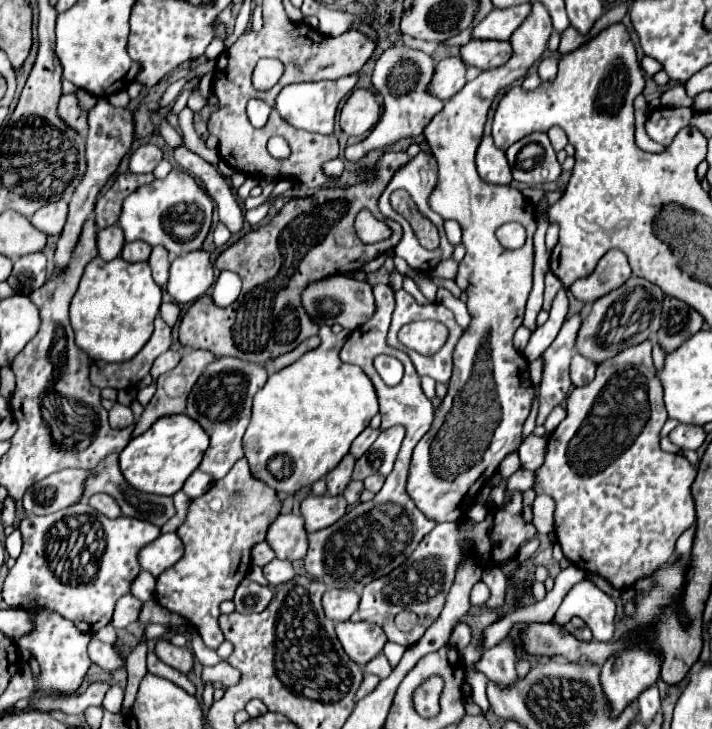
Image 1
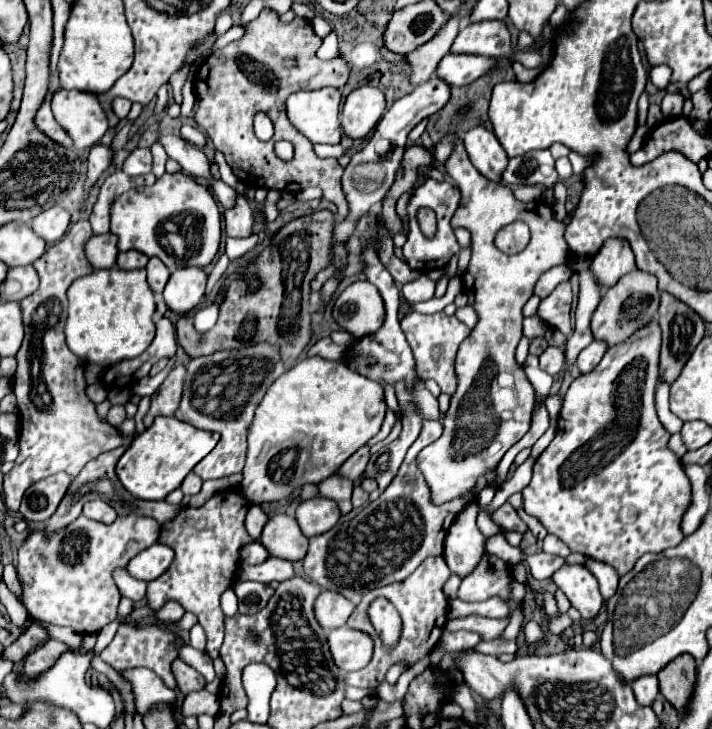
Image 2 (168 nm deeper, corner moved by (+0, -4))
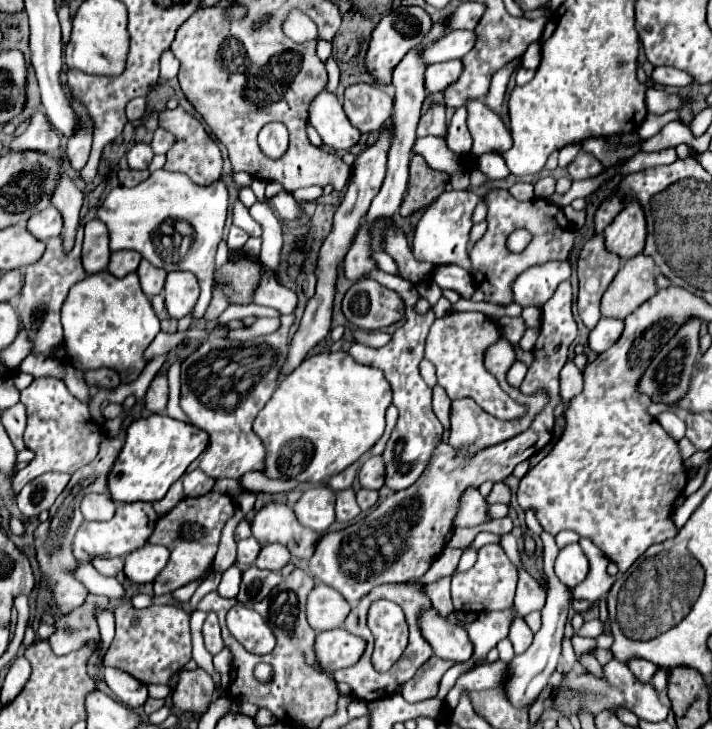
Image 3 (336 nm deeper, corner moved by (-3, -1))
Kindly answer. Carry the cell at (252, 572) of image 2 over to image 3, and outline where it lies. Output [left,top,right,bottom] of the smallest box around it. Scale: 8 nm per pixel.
[254,543,290,571]

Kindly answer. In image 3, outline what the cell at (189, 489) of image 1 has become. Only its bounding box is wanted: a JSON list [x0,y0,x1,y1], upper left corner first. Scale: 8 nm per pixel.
[184,469,214,497]

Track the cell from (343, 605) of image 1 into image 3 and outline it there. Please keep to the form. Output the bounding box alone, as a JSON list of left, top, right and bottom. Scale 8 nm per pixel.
[308,583,350,631]

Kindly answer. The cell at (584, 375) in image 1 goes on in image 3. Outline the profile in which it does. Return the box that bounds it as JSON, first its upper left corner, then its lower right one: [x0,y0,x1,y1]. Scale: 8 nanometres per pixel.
[588,319,624,353]

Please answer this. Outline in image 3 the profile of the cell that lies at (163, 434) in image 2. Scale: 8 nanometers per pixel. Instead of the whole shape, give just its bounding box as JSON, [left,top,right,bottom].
[108,413,210,503]

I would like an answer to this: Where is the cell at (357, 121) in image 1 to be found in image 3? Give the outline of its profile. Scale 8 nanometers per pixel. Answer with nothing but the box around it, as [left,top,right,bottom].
[344,85,392,133]

